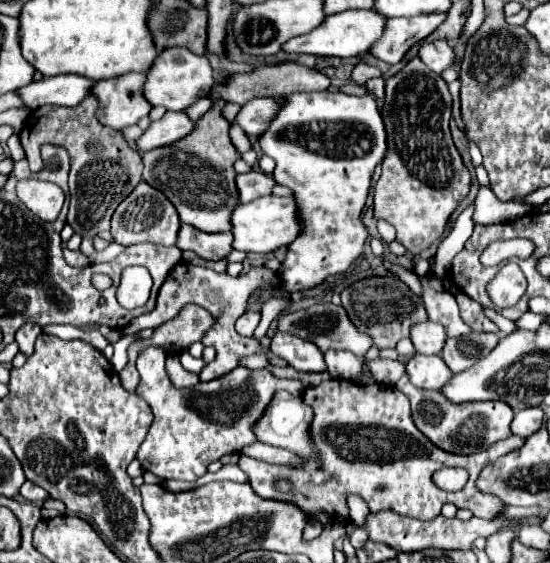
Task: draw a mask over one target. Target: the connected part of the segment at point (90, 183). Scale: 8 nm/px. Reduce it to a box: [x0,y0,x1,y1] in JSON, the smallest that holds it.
[19,95,141,237]

